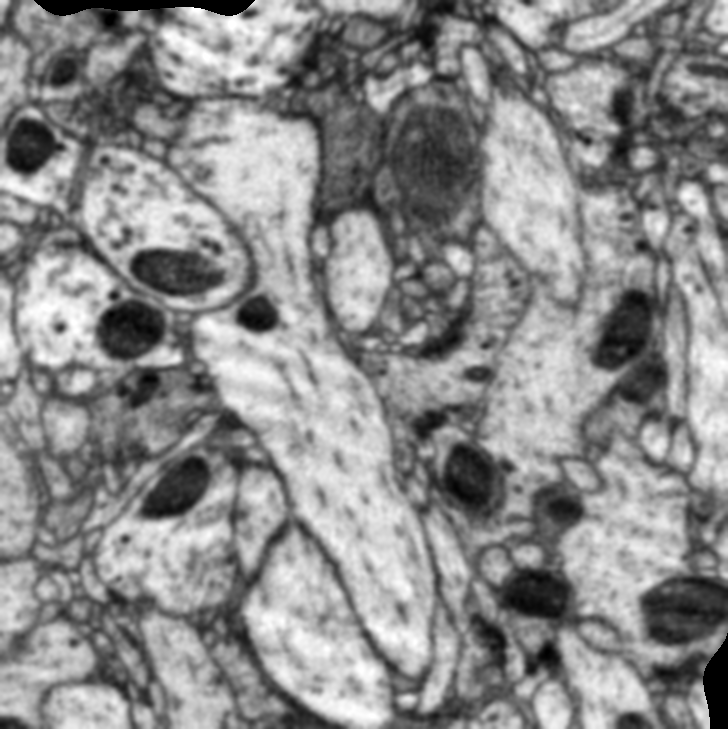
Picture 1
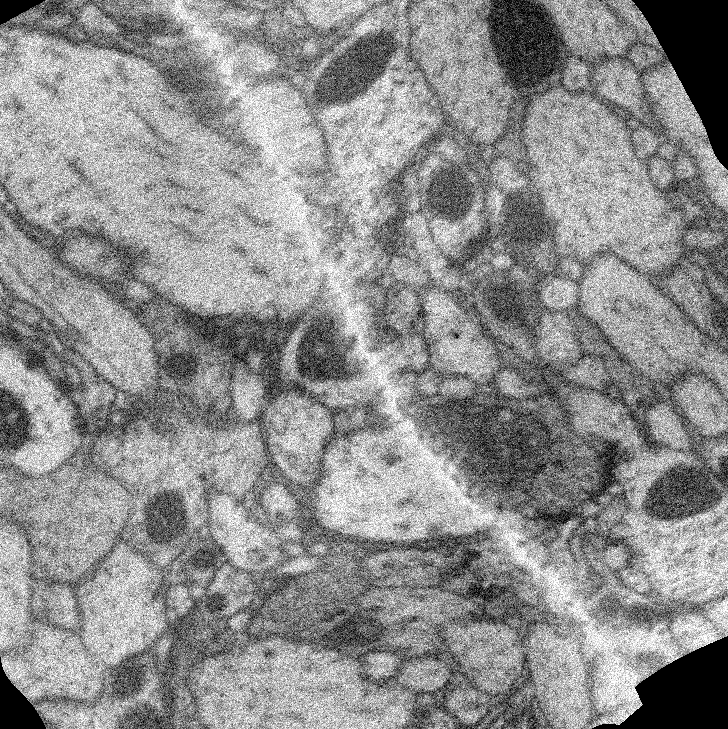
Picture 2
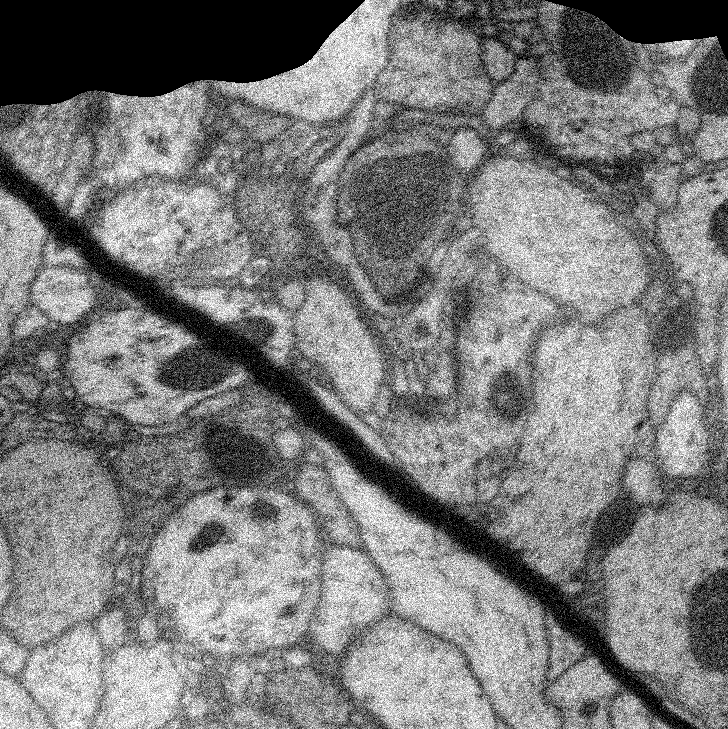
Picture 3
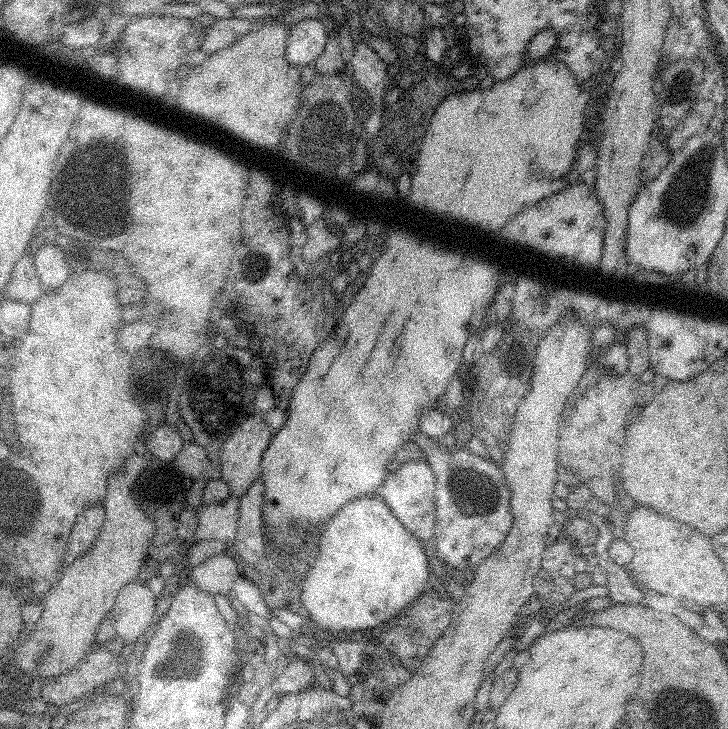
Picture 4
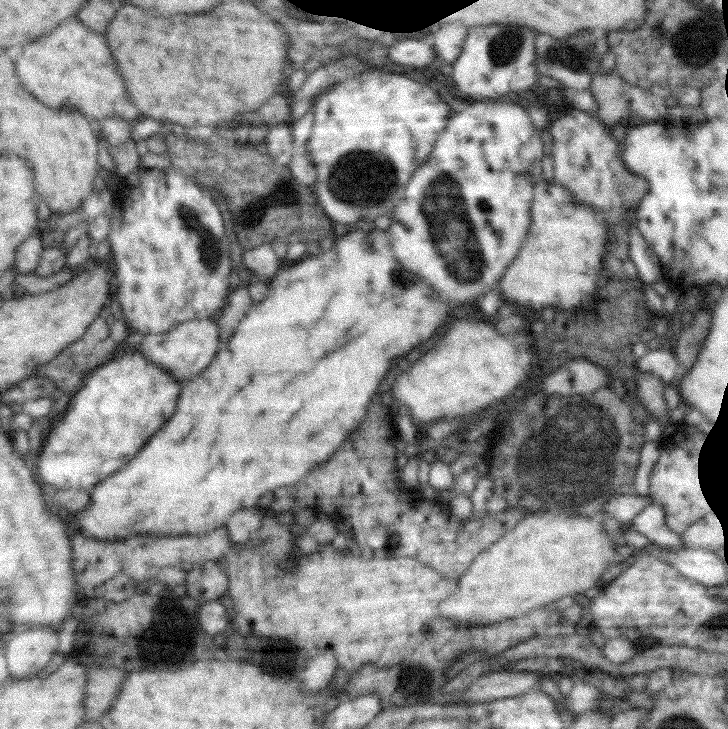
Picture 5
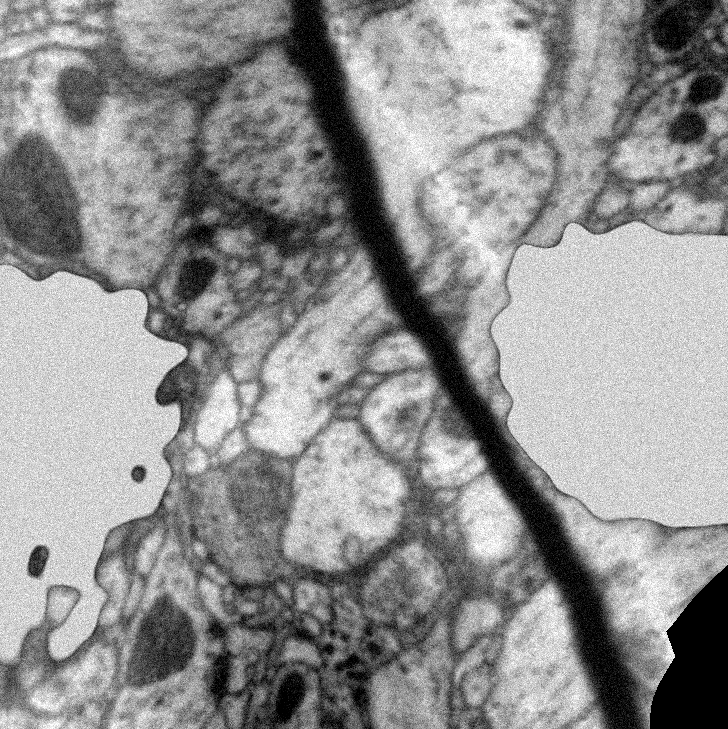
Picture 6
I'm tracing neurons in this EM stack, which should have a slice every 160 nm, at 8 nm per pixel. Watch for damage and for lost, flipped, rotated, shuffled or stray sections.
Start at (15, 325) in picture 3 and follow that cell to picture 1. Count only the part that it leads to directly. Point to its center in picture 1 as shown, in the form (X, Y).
(3, 208)

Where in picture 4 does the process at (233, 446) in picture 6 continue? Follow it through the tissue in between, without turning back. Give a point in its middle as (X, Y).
(249, 543)

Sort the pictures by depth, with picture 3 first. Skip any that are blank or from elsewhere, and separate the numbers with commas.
3, 5, 1, 4, 6, 2

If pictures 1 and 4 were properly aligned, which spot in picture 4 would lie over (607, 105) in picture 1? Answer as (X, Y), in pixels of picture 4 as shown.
(119, 47)

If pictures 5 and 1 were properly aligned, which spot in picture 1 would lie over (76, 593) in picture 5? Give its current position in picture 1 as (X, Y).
(508, 693)

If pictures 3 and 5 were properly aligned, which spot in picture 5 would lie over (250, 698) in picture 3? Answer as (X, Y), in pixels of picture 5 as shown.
(72, 302)

